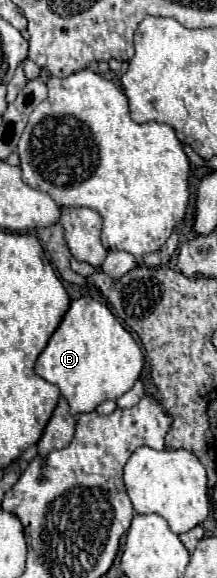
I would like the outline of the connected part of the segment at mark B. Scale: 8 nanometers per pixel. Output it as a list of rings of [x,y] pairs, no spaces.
[[[90,296],[70,302],[58,328],[50,336],[46,348],[38,356],[36,374],[60,388],[68,400],[70,412],[92,412],[104,400],[118,400],[138,380],[144,366],[144,356],[136,340],[124,330],[108,306]]]

